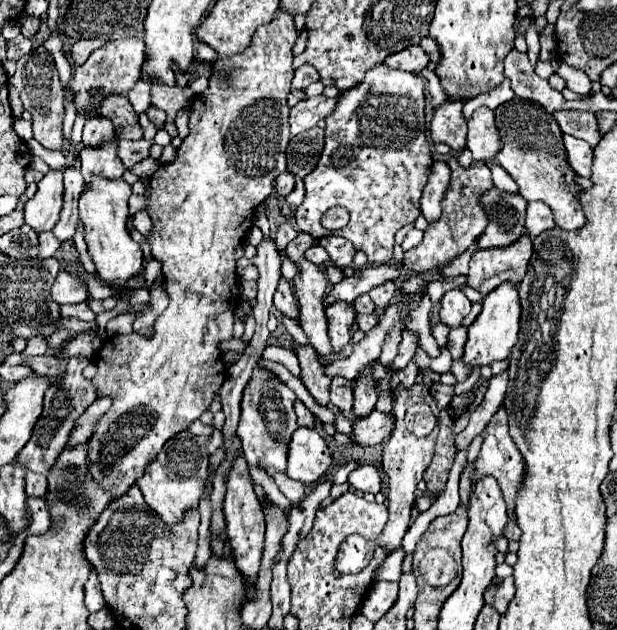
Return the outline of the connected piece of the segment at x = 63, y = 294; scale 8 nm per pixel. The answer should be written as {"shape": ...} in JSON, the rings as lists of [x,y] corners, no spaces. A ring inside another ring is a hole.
{"shape":[[[61,271],[57,275],[53,289],[51,289],[51,295],[53,295],[53,301],[57,301],[59,305],[81,303],[81,301],[89,299],[89,293],[87,293],[83,279],[79,279],[79,275],[73,275],[67,271]]]}

